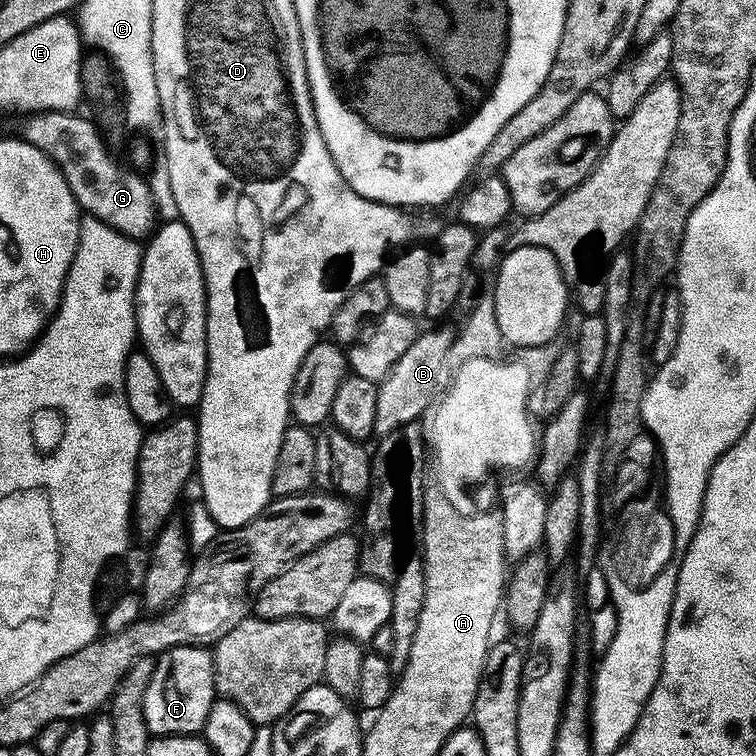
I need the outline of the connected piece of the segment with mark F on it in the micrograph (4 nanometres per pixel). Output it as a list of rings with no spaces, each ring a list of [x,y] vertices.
[[[199,644],[170,648],[167,652],[159,653],[156,669],[150,678],[150,686],[146,686],[144,699],[144,713],[146,726],[152,736],[190,736],[203,729],[206,718],[212,709],[212,701],[217,699],[218,693],[214,682],[214,662],[211,651]]]

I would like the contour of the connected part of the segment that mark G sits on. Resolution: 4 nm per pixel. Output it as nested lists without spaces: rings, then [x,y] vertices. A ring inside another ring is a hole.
[[[75,111],[31,113],[25,119],[28,121],[24,124],[23,139],[53,160],[66,178],[76,203],[87,215],[106,222],[106,226],[114,226],[114,230],[132,240],[143,241],[151,237],[158,217],[147,179],[131,167],[123,168],[108,153],[101,129],[93,121],[92,125],[86,117],[76,115],[80,114]]]

